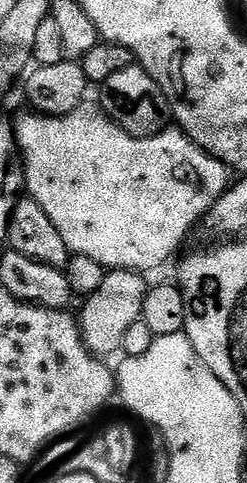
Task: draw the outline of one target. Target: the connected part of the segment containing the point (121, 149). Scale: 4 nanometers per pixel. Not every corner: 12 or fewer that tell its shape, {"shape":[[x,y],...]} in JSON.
{"shape":[[16,123],[72,253],[147,273],[231,186],[177,126]]}

